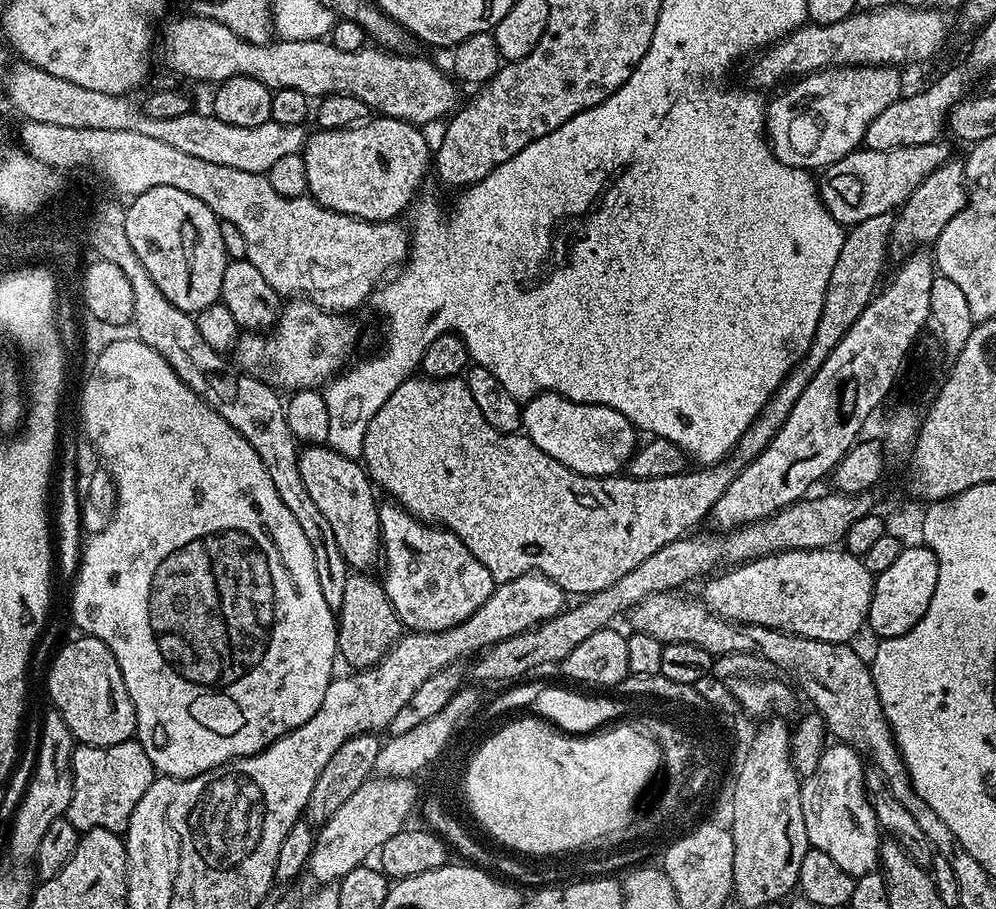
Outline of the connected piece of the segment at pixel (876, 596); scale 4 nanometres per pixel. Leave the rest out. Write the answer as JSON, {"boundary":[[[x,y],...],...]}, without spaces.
{"boundary":[[[916,542],[913,548],[901,547],[898,559],[887,570],[875,573],[874,590],[870,598],[867,627],[879,638],[889,640],[906,634],[926,614],[930,598],[934,598],[934,586],[938,586],[938,558],[934,550]]]}

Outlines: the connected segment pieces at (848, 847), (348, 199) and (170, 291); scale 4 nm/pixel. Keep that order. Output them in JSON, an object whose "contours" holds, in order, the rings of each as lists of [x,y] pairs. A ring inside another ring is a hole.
{"contours":[[[[829,743],[818,762],[818,770],[800,785],[802,818],[806,818],[809,845],[822,850],[822,854],[830,854],[853,878],[877,871],[882,841],[882,829],[868,801],[868,789],[864,787],[866,764],[863,763],[861,753],[851,745]]],[[[380,116],[374,118],[366,126],[358,126],[357,128],[339,128],[338,130],[330,130],[325,128],[323,130],[316,130],[307,137],[302,153],[304,158],[304,165],[306,166],[306,182],[308,183],[307,195],[311,196],[313,200],[317,200],[323,208],[329,208],[340,214],[353,216],[359,220],[396,220],[399,217],[399,212],[407,206],[411,205],[417,199],[416,191],[420,188],[420,183],[424,180],[424,175],[429,175],[430,172],[430,144],[428,148],[428,140],[423,136],[421,129],[415,124],[408,123],[407,120],[395,120],[393,116]]],[[[154,186],[154,190],[131,197],[126,208],[126,238],[154,278],[154,286],[178,310],[195,314],[220,300],[222,274],[226,274],[229,261],[226,246],[222,246],[220,221],[194,194],[174,190],[174,186]]]]}

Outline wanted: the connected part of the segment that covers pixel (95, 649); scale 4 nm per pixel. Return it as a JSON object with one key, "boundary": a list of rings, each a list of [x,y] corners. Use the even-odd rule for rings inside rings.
{"boundary":[[[83,634],[77,637],[77,640],[61,646],[60,653],[53,658],[52,665],[48,668],[48,696],[52,699],[51,707],[66,722],[72,739],[80,744],[105,748],[133,739],[136,735],[134,702],[130,702],[130,694],[126,690],[126,682],[122,682],[122,670],[118,670],[114,654],[110,654],[110,650],[98,638]]]}

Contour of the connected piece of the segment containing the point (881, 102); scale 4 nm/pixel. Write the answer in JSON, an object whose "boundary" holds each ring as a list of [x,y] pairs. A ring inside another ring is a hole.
{"boundary":[[[858,64],[825,68],[822,72],[809,72],[797,79],[793,88],[785,90],[781,96],[769,99],[766,104],[766,135],[772,145],[772,153],[786,166],[823,170],[838,162],[846,154],[857,151],[864,143],[866,126],[886,110],[886,106],[900,99],[900,76],[895,67],[882,64]]]}

